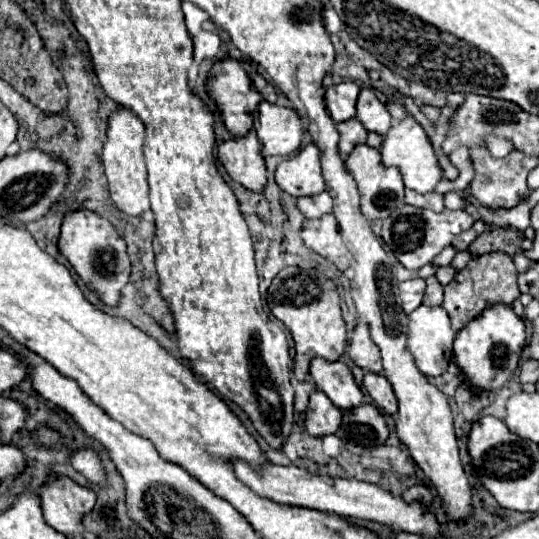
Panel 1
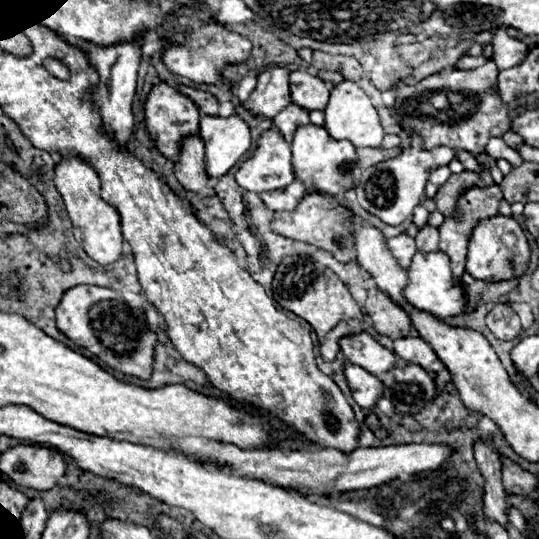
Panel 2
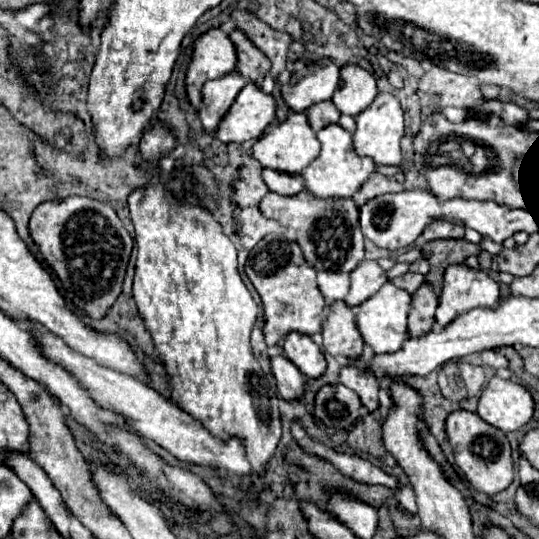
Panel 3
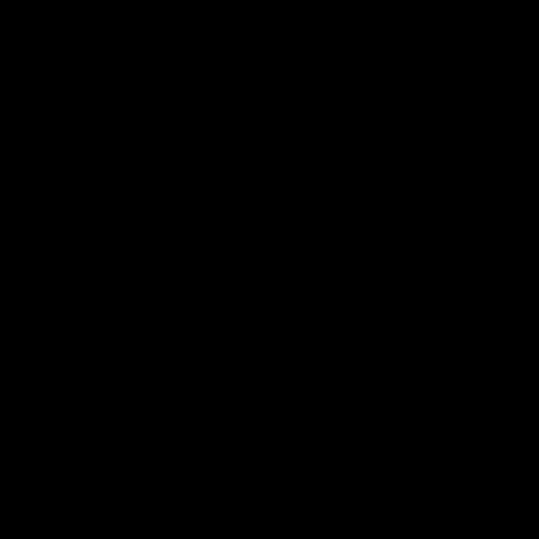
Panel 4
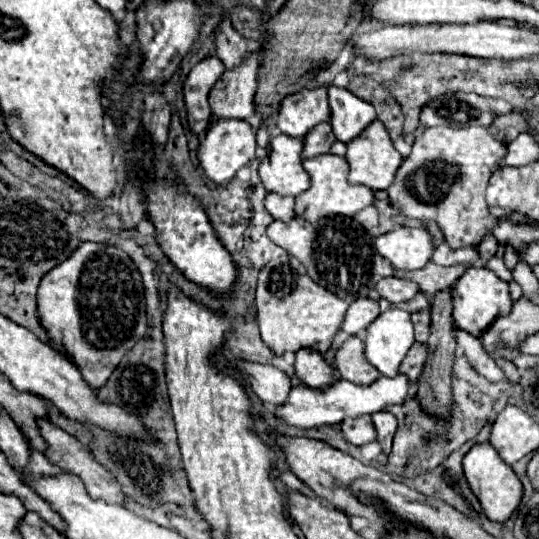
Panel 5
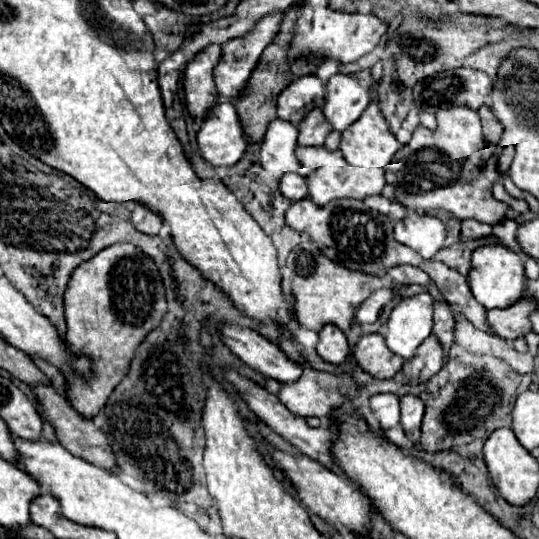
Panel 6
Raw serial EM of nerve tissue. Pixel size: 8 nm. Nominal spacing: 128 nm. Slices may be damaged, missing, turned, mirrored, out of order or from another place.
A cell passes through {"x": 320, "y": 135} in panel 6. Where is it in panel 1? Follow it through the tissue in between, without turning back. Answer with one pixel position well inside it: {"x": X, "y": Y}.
{"x": 352, "y": 133}

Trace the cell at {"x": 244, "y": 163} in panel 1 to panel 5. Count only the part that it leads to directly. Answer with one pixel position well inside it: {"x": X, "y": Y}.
{"x": 233, "y": 97}

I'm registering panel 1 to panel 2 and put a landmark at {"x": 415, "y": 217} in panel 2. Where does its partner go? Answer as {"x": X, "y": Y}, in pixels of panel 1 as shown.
{"x": 424, "y": 271}

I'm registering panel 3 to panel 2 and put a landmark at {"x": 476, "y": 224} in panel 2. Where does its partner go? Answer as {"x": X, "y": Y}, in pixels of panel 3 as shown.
{"x": 462, "y": 279}

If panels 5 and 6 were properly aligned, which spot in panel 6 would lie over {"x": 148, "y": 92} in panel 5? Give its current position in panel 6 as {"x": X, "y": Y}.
{"x": 152, "y": 79}

